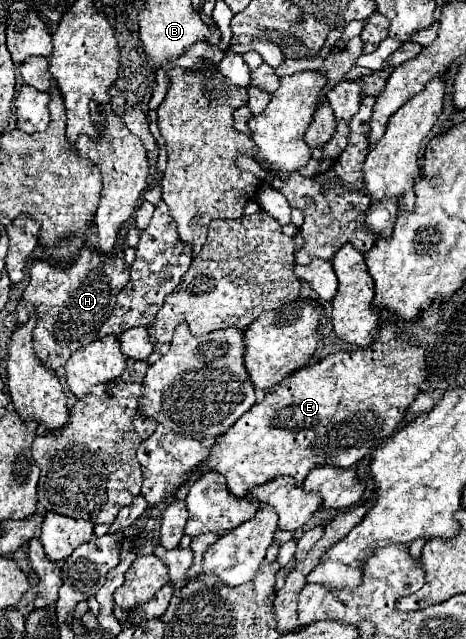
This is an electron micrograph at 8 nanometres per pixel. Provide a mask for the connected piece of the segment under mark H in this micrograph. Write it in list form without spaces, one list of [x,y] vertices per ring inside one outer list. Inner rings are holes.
[[[82,250],[80,258],[68,268],[60,268],[48,262],[34,262],[30,268],[30,282],[22,292],[16,314],[18,322],[24,324],[30,320],[32,312],[36,312],[36,328],[34,328],[34,354],[42,362],[44,368],[58,370],[68,358],[80,348],[88,346],[96,340],[98,328],[108,320],[116,294],[128,282],[128,270],[124,268],[122,250],[114,252],[110,260],[102,260],[94,250]]]

